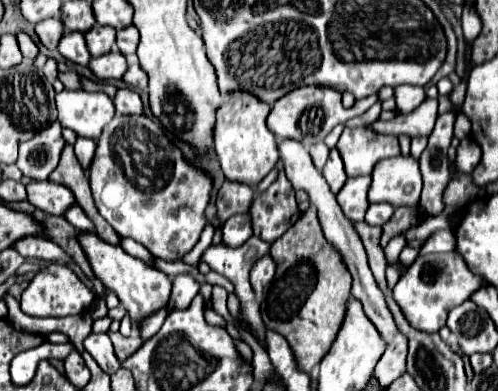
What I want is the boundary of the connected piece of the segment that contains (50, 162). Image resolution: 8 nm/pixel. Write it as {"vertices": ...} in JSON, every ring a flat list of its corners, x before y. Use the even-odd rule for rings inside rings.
{"vertices":[[54,121,48,129,40,131,30,141,24,141,20,145,20,155,16,165,24,173,24,177,38,181,48,179,48,175,58,165,64,145,66,141,62,139,62,125]]}

